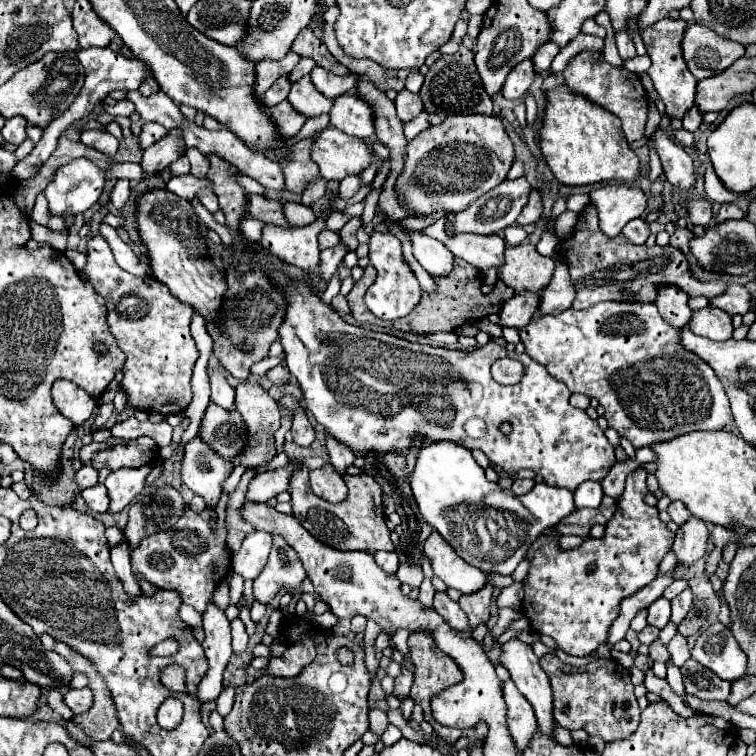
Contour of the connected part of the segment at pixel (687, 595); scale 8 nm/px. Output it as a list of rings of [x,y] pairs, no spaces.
[[[687,588],[683,594],[679,594],[679,598],[671,600],[671,608],[673,608],[671,622],[673,622],[675,626],[679,626],[679,624],[687,618],[687,612],[689,612],[691,604],[693,604],[693,594],[691,594],[689,588]]]

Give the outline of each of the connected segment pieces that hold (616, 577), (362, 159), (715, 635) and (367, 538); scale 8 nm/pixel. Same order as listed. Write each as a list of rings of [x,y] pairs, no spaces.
[[[637,468],[627,476],[617,512],[607,522],[601,538],[585,538],[581,546],[559,550],[549,536],[529,548],[531,568],[525,578],[523,610],[539,634],[551,636],[571,656],[589,656],[607,640],[607,630],[619,612],[619,602],[657,576],[657,568],[673,546],[675,532],[659,520],[659,510],[645,504],[647,472]]]
[[[327,126],[313,136],[311,160],[319,166],[323,178],[343,180],[365,170],[371,154],[363,140],[351,140],[351,136],[343,136],[343,132]]]
[[[721,622],[709,626],[697,638],[691,656],[727,682],[743,678],[747,672],[747,654],[739,648],[731,630]]]
[[[305,466],[299,468],[291,478],[291,504],[293,504],[293,516],[303,524],[307,532],[311,532],[317,540],[323,544],[337,548],[337,550],[363,550],[369,554],[375,554],[379,550],[395,552],[395,544],[389,538],[389,528],[385,524],[385,514],[381,506],[381,486],[367,474],[363,476],[343,477],[347,488],[347,498],[339,504],[331,504],[315,496],[307,484],[307,472]]]

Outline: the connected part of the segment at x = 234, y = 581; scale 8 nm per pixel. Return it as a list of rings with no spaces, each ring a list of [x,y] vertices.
[[[231,576],[231,580],[229,580],[231,584],[229,584],[229,604],[233,606],[233,604],[237,604],[239,600],[241,600],[241,596],[243,596],[243,578],[239,578],[239,576]]]

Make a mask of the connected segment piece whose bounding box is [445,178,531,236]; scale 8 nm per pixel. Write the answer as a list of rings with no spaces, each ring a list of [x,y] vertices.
[[[517,178],[517,180],[503,180],[499,186],[495,186],[491,192],[487,192],[485,196],[481,196],[479,200],[475,200],[473,204],[469,204],[465,210],[461,212],[455,212],[453,218],[447,218],[447,236],[457,236],[457,234],[463,234],[463,232],[469,232],[469,234],[483,234],[483,236],[489,236],[489,234],[499,234],[501,230],[505,230],[507,226],[511,226],[521,208],[525,206],[527,202],[527,194],[529,194],[531,186],[525,178]]]

